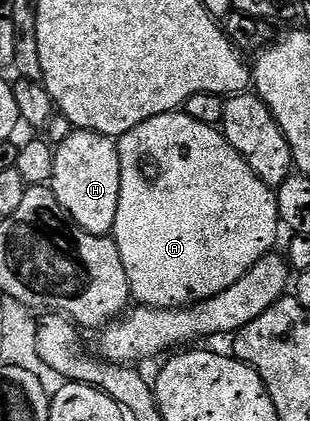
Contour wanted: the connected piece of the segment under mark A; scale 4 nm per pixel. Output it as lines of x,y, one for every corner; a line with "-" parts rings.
183,110
159,114
159,118
147,118
135,130
123,134
117,140
119,150
119,162
121,163
121,193
119,194
119,210
115,214
115,226
111,233
113,241
119,246
119,258
123,258
123,270
127,270
127,282
132,299
138,305
146,308
187,308
190,304
197,304
200,300
206,300
217,296
227,286
235,286
255,262
259,262
264,256
274,251
273,243
277,240
277,228
282,227
277,194
272,188
268,188
263,181
247,166
243,154
227,142
225,133
214,125
195,122

